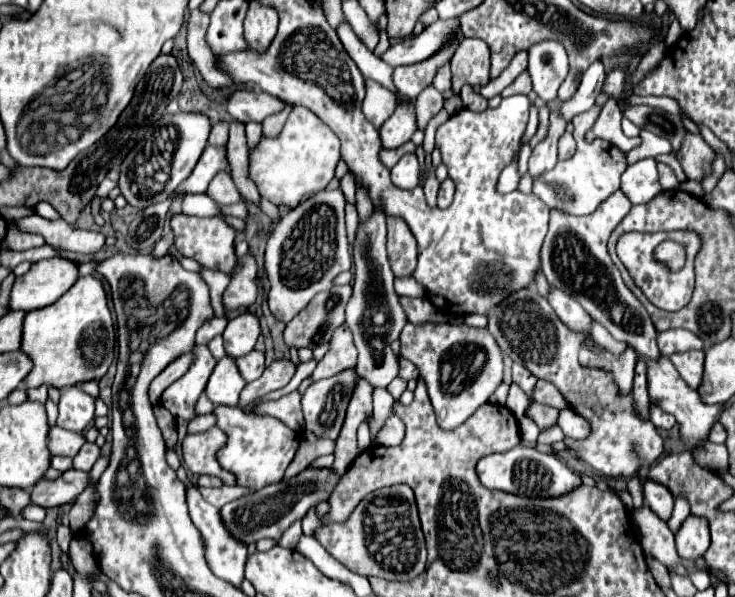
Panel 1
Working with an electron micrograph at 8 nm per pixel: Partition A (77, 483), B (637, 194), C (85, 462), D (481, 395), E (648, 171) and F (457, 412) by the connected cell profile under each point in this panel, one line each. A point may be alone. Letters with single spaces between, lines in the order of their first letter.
A
B E
C
D F

